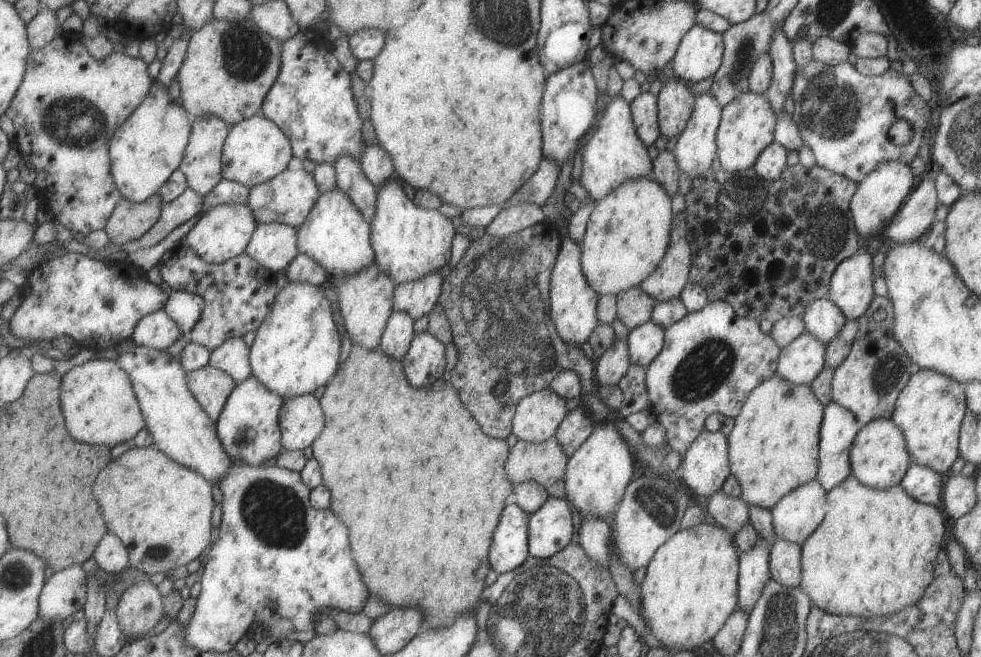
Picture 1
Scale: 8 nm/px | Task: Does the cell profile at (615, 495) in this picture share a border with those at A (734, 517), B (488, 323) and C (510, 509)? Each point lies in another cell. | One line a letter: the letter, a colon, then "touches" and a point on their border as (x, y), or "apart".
A: apart
B: touches (616, 431)
C: apart

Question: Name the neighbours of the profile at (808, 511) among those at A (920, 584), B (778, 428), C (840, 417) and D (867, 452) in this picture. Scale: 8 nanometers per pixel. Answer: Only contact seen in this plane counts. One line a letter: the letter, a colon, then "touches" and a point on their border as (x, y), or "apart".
A: touches (822, 518)
B: touches (791, 489)
C: touches (820, 485)
D: apart

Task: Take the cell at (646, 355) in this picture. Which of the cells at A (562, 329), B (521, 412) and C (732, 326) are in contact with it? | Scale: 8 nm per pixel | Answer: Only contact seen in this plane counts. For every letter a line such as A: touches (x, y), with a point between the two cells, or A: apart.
A: apart
B: apart
C: touches (660, 349)

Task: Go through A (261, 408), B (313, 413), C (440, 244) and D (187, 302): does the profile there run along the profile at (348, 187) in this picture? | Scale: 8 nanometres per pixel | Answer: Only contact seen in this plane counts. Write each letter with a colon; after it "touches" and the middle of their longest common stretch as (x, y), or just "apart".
A: apart
B: apart
C: touches (375, 205)
D: apart

